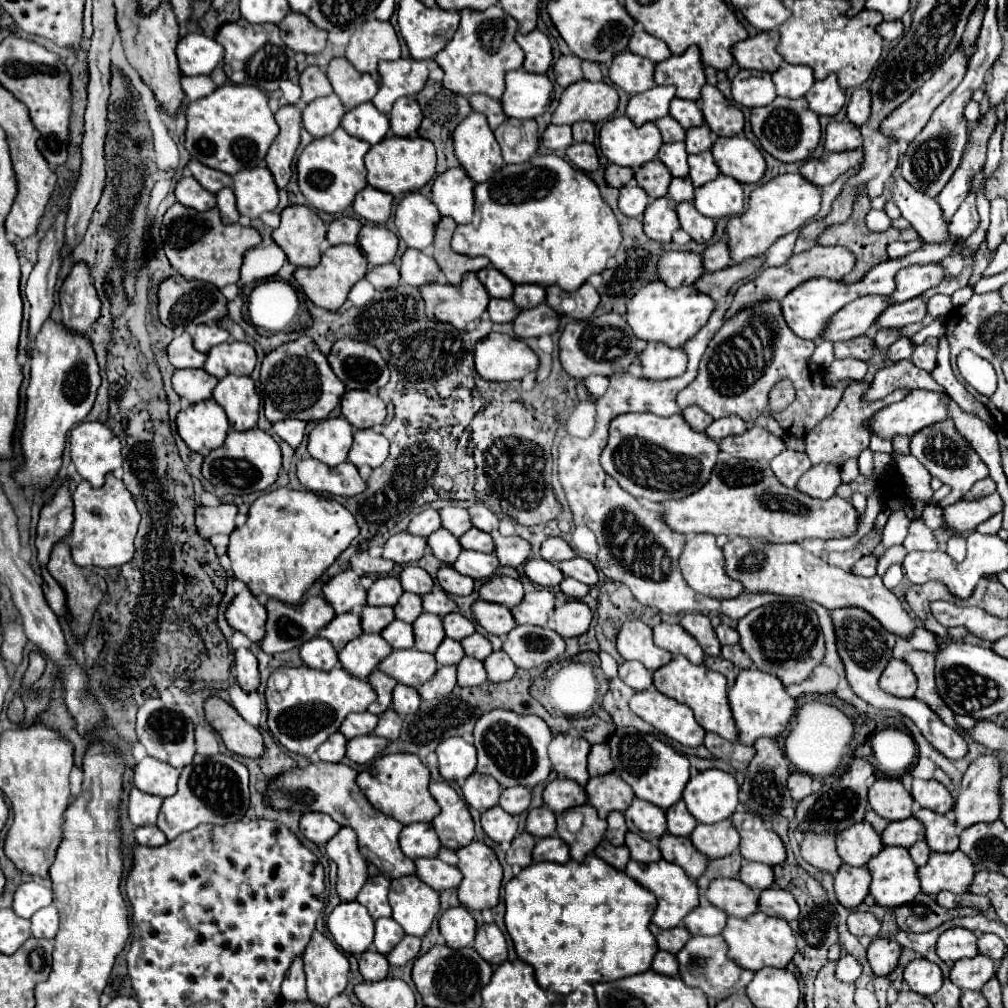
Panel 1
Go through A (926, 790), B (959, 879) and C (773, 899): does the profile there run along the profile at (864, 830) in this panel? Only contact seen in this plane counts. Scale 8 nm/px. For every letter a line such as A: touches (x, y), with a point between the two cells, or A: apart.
A: apart
B: apart
C: apart

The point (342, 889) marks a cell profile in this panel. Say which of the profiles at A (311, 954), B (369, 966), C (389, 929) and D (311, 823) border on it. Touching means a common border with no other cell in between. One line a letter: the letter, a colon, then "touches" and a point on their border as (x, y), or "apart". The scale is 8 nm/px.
A: apart
B: apart
C: apart
D: touches (333, 835)

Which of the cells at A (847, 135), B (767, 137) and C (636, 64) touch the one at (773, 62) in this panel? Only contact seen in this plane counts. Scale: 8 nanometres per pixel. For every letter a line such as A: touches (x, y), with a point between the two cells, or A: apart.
A: apart
B: apart
C: apart

